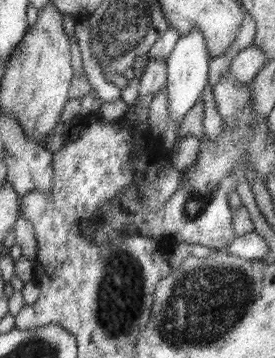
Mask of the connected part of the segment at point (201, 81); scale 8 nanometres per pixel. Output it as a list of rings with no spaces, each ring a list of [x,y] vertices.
[[[200,29],[188,31],[188,35],[181,35],[174,51],[169,55],[167,99],[170,103],[170,119],[174,123],[180,123],[186,114],[202,99],[202,93],[208,85],[208,61],[210,61],[210,49],[204,33]]]

